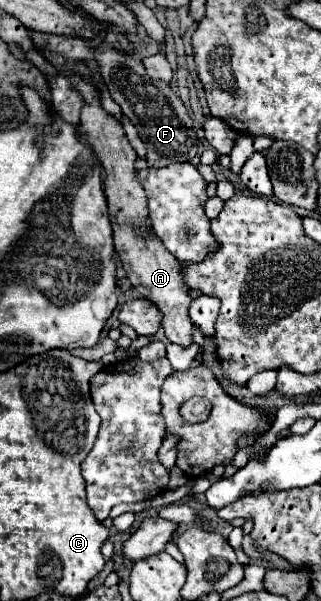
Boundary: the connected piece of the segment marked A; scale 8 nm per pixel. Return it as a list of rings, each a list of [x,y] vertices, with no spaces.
[[[67,75],[73,85],[81,91],[85,99],[85,107],[81,109],[81,139],[87,141],[93,151],[97,153],[103,173],[105,173],[105,195],[109,203],[109,217],[113,223],[113,235],[115,235],[115,249],[119,253],[119,259],[123,263],[123,269],[127,271],[127,277],[133,285],[133,289],[149,299],[161,313],[163,313],[163,331],[165,337],[181,347],[193,345],[193,323],[189,323],[189,287],[181,275],[181,265],[169,251],[165,251],[163,243],[157,239],[151,223],[149,223],[149,211],[147,211],[147,195],[137,179],[135,159],[137,153],[131,147],[123,125],[115,121],[111,115],[105,113],[105,109],[99,103],[97,91],[89,87],[87,83],[81,83],[81,79],[73,79],[73,75]]]

